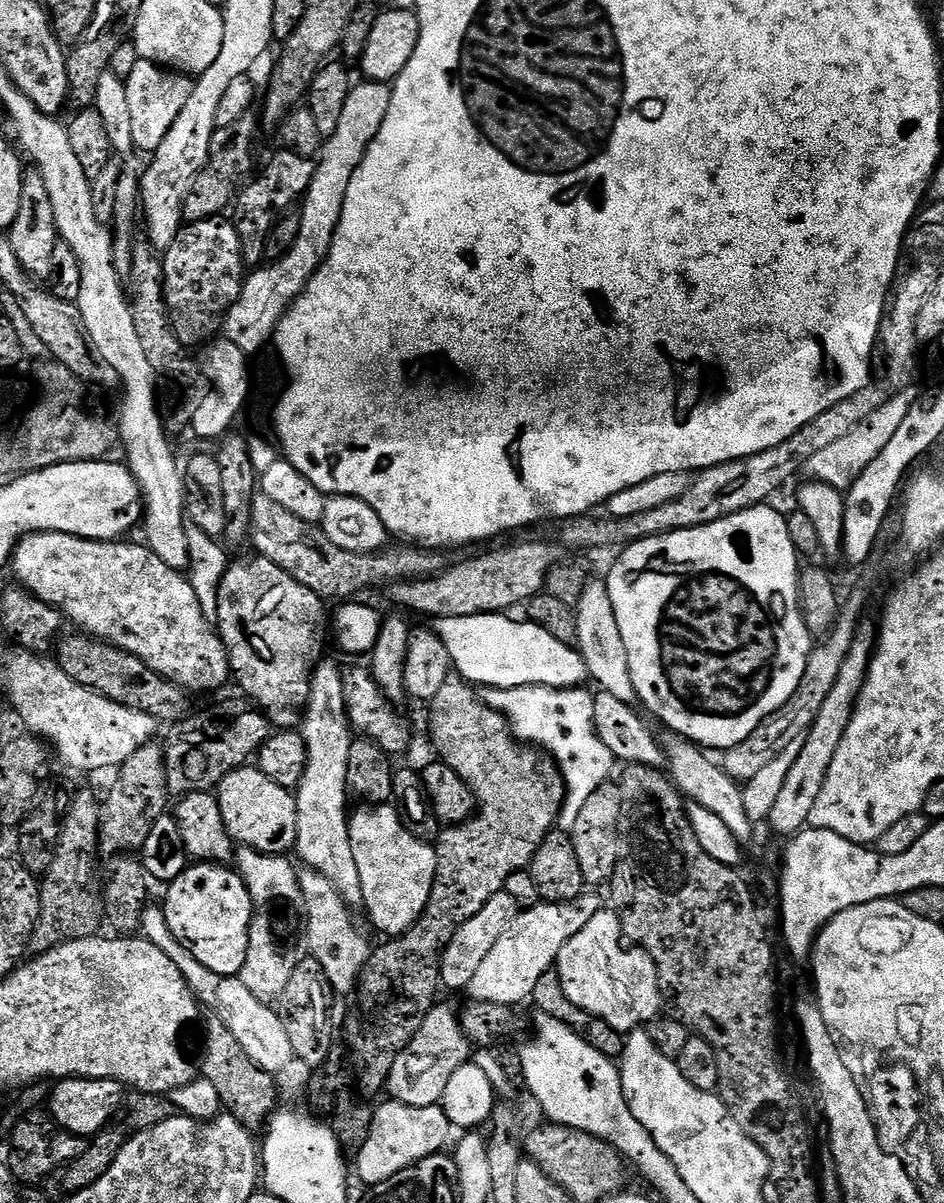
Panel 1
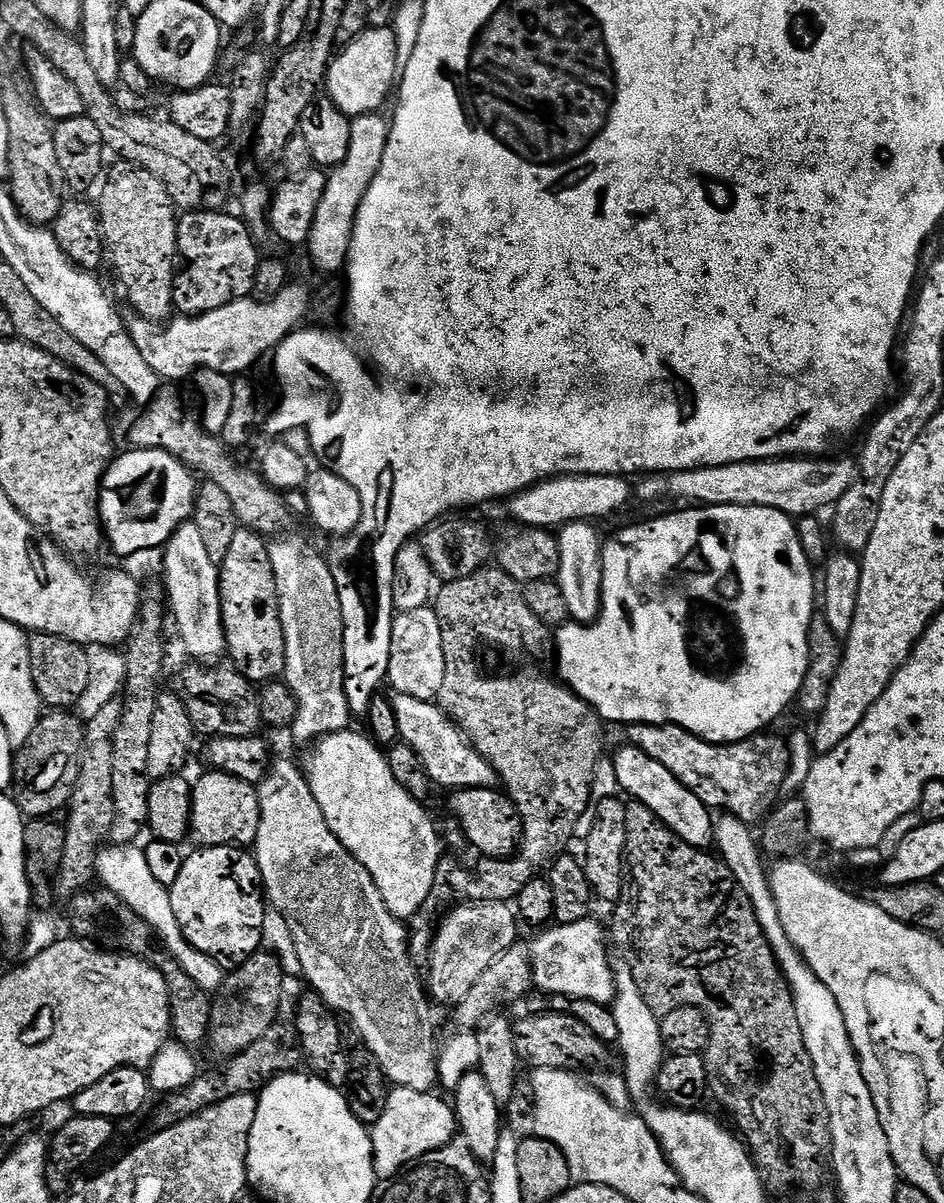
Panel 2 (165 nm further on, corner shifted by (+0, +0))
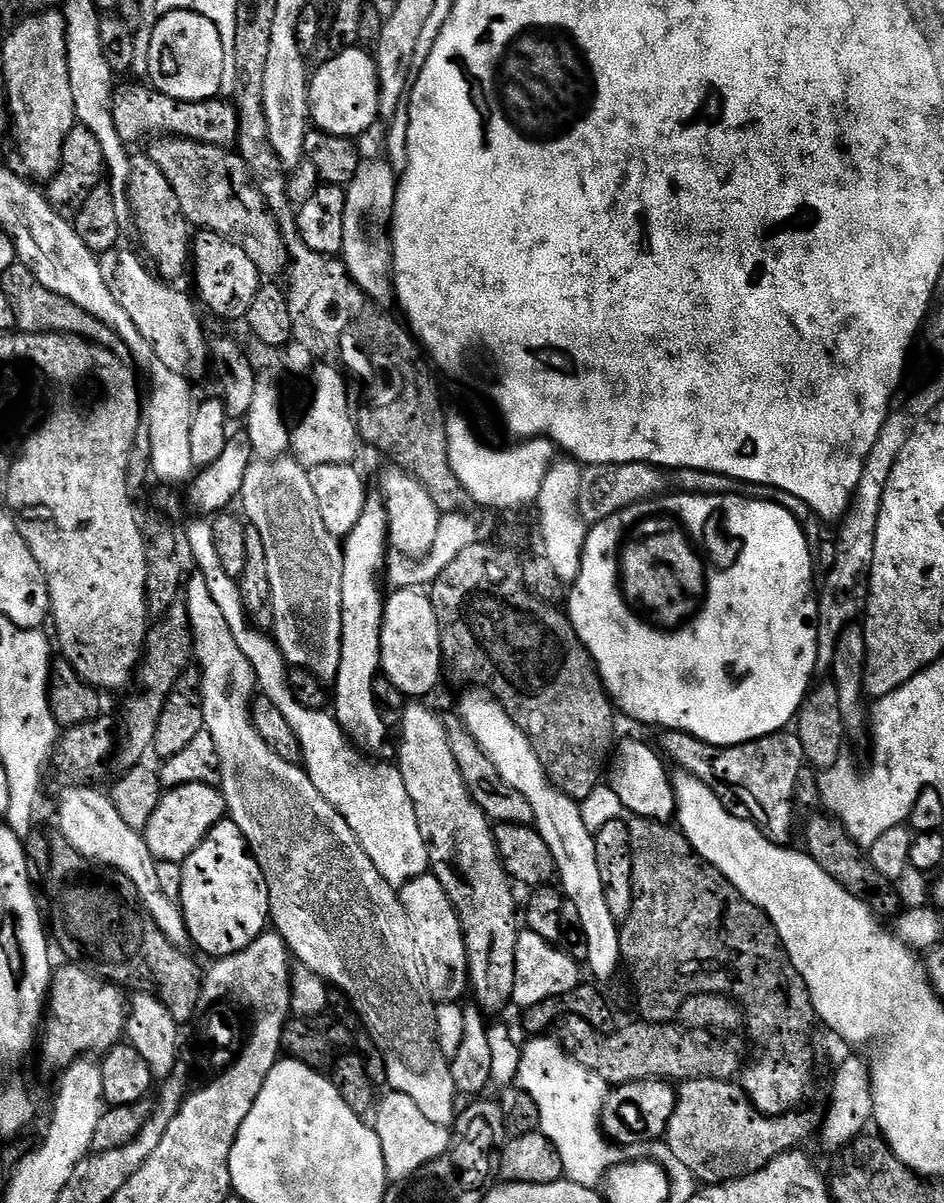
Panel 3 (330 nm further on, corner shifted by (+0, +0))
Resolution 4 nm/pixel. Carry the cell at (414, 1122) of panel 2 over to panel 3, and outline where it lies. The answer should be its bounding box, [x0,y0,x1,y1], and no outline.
[374,1091,450,1182]

